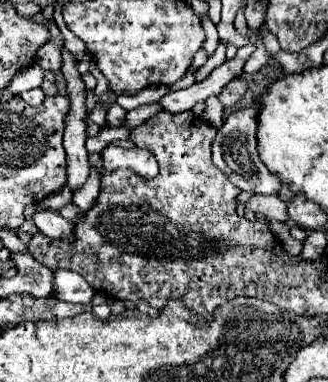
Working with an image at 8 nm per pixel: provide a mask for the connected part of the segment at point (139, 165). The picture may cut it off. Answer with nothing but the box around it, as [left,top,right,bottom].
[101,145,159,179]

